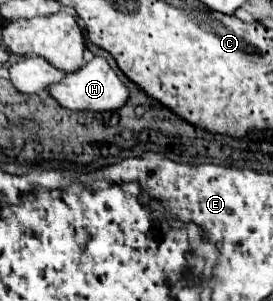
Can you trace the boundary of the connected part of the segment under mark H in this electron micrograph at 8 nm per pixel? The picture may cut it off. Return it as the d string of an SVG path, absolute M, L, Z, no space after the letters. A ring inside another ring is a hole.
M94 57L90 63L86 63L76 73L66 75L60 81L60 85L50 85L50 89L46 91L52 99L56 99L62 107L70 111L116 111L128 99L128 89L124 87L124 83L116 77L114 69L102 57Z

